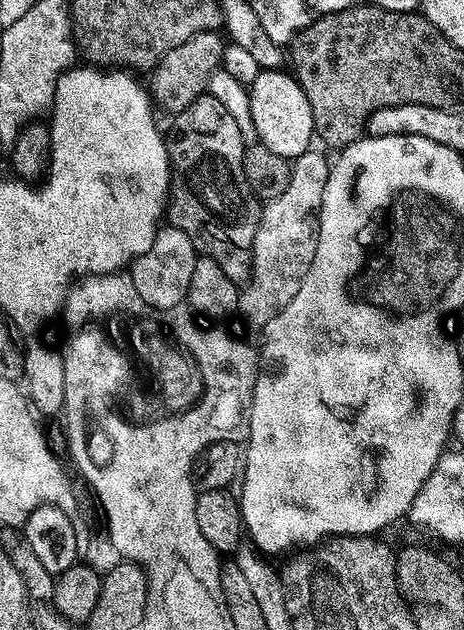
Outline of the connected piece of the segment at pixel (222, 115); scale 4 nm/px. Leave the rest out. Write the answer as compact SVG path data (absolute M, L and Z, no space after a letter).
M212 96L197 97L173 117L166 142L170 153L169 224L184 231L201 256L220 263L232 283L245 286L250 279L250 259L262 214L262 205L244 175L242 160L247 145L240 139L231 113Z

